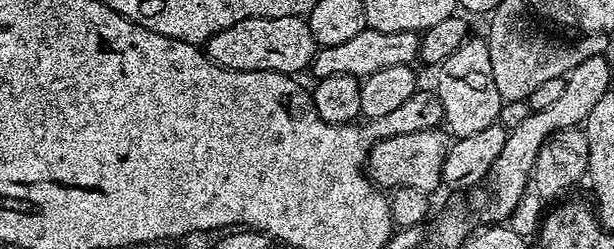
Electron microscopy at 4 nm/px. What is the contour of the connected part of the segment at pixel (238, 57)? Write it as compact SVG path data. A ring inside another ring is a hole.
M247 17L206 42L206 52L213 61L228 69L272 69L276 73L300 75L312 64L317 43L304 17Z

